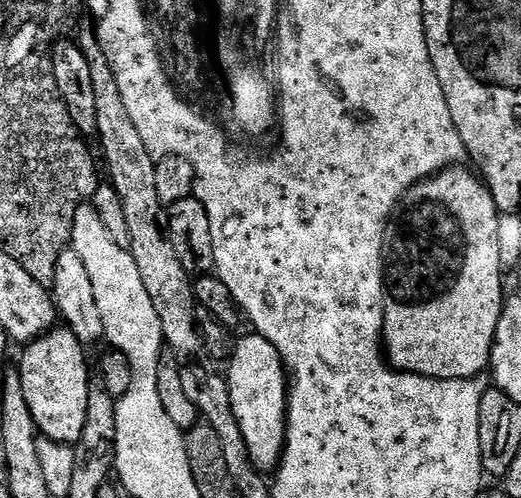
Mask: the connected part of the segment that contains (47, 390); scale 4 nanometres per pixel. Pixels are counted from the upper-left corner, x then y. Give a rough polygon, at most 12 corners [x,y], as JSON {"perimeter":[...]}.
{"perimeter":[[56,328],[17,369],[35,426],[74,447],[85,432],[84,343]]}

